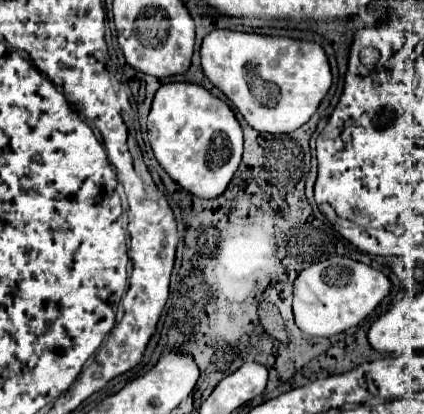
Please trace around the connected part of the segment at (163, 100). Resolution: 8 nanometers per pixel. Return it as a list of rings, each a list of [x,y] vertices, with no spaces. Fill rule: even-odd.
[[[195,83],[161,85],[147,119],[147,139],[157,163],[185,191],[217,199],[231,183],[243,153],[243,131],[229,105]]]

